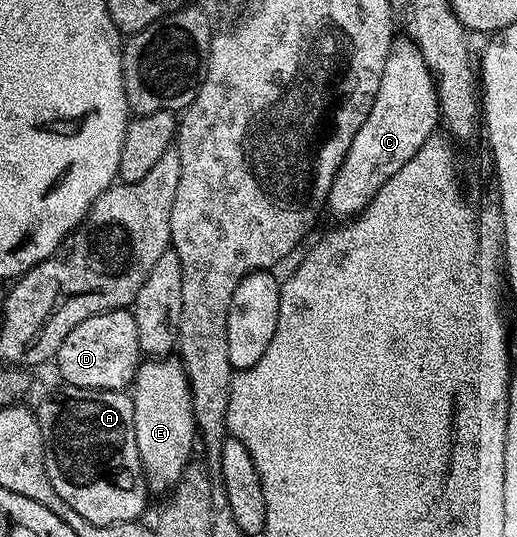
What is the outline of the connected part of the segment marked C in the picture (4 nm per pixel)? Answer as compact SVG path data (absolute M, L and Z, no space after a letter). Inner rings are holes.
M393 37L368 119L364 121L362 128L358 128L340 171L332 181L326 203L327 213L335 219L339 214L353 214L365 210L370 200L374 200L378 188L382 188L382 184L386 184L386 180L390 180L390 176L394 176L394 172L398 172L398 168L402 168L402 164L406 164L406 160L410 160L414 152L418 152L418 148L422 148L422 144L426 144L426 140L437 133L436 125L439 127L441 122L440 101L436 95L436 79L432 76L432 69L428 67L419 46L411 37Z

